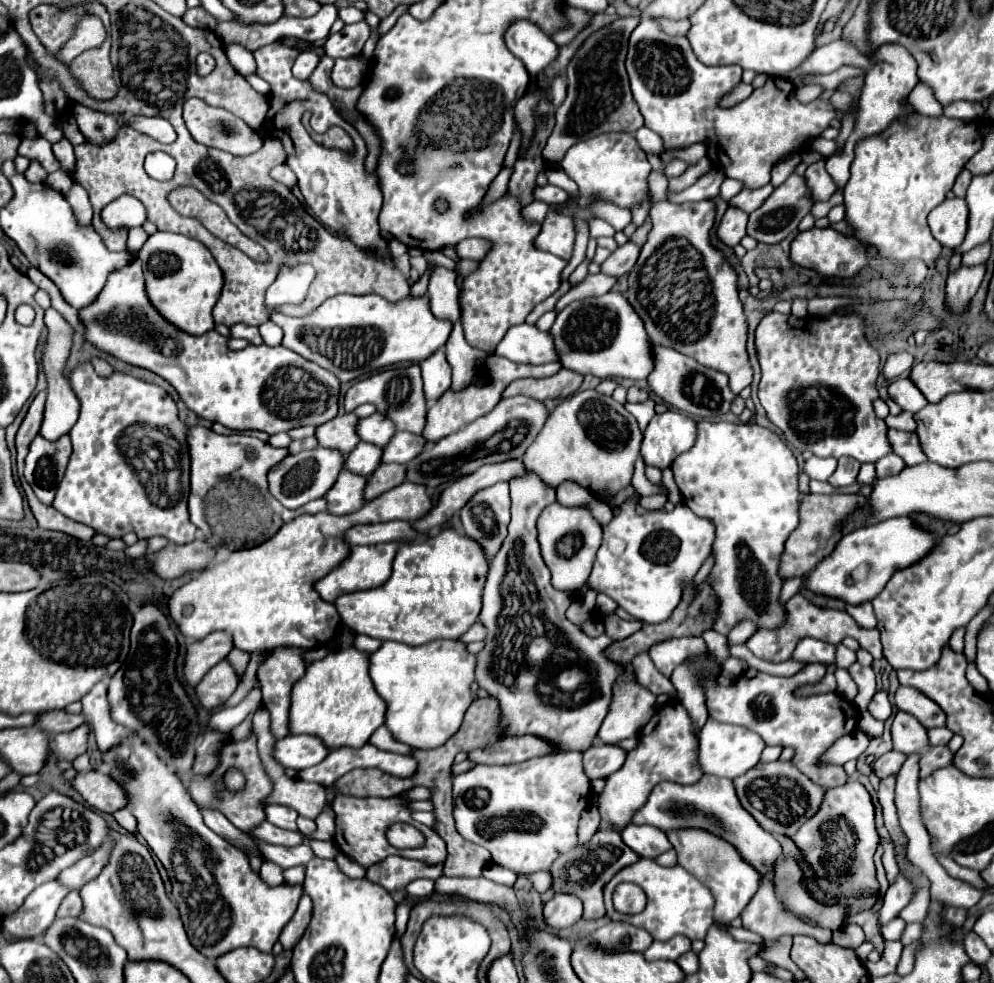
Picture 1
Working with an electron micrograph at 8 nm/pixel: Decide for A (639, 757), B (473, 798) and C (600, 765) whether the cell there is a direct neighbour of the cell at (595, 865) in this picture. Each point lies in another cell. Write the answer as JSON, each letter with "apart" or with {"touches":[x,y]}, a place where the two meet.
{"A":{"touches":[610,829]},"B":{"touches":[559,856]},"C":"apart"}

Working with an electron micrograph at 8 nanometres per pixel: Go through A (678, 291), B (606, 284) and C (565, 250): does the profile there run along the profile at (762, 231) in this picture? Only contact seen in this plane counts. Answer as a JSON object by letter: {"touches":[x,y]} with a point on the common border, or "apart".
{"A":"apart","B":"apart","C":"apart"}

